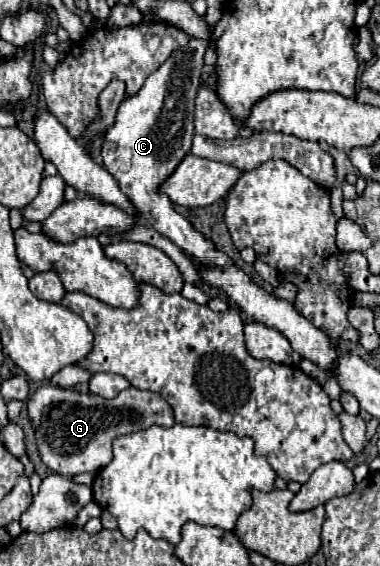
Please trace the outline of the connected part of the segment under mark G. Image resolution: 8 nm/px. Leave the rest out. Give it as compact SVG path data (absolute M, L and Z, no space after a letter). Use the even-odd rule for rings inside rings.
M54 385L40 387L28 399L28 413L36 429L36 445L40 457L52 473L74 477L76 473L98 473L112 461L112 441L118 435L148 429L152 425L172 427L174 417L170 405L152 391L128 387L114 399L78 393Z

